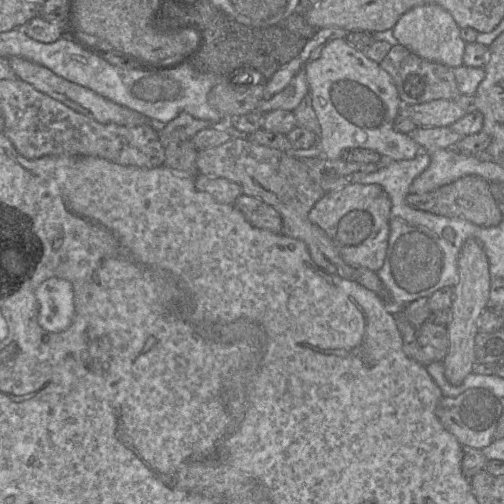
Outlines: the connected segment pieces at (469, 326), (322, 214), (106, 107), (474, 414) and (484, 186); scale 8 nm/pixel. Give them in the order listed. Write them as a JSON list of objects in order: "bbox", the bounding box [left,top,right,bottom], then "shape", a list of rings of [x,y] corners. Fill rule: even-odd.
[{"bbox":[443,238,491,385],"shape":[[[474,238],[467,239],[458,257],[459,281],[453,287],[451,304],[452,317],[447,327],[449,346],[443,359],[444,374],[447,381],[453,385],[460,385],[473,372],[475,365],[475,338],[479,332],[479,318],[489,307],[489,293],[491,275],[489,262],[482,244]]]},{"bbox":[309,183,391,272],"shape":[[[352,183],[327,192],[311,208],[309,220],[330,238],[349,265],[377,272],[384,263],[390,233],[391,201],[378,184]]]},{"bbox":[6,56,151,127],"shape":[[[18,56],[10,57],[6,61],[20,80],[31,84],[40,92],[47,94],[72,110],[92,118],[101,124],[113,123],[121,126],[132,127],[151,123],[149,119],[141,113],[126,106],[116,104],[88,88],[70,82],[54,74],[51,70],[44,66]]]},{"bbox":[435,388,503,449],"shape":[[[471,388],[456,397],[442,396],[435,414],[442,426],[450,432],[464,449],[483,449],[494,441],[494,433],[503,407],[487,389]]]},{"bbox":[406,175,503,227],"shape":[[[477,175],[462,176],[424,194],[408,194],[406,202],[414,209],[450,218],[462,218],[480,227],[496,226],[503,219],[502,212],[492,194],[488,181]]]}]

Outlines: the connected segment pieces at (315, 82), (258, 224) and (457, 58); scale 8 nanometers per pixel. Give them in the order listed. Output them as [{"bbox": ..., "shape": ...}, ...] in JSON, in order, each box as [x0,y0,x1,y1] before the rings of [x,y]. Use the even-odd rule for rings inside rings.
[{"bbox":[305,38,421,160],"shape":[[[345,38],[328,42],[320,56],[309,61],[305,68],[308,92],[321,128],[319,147],[322,156],[329,160],[338,160],[346,149],[365,148],[393,160],[409,160],[421,151],[421,147],[410,135],[394,129],[394,122],[402,103],[392,77],[378,63],[353,48]]]},{"bbox":[233,193,283,234],"shape":[[[242,193],[233,205],[242,212],[253,227],[275,234],[282,233],[283,221],[280,214],[261,199]]]},{"bbox":[393,4,466,68],"shape":[[[437,4],[416,6],[403,14],[393,27],[398,43],[417,56],[456,68],[463,65],[466,43],[460,36],[460,28],[451,14]]]}]

